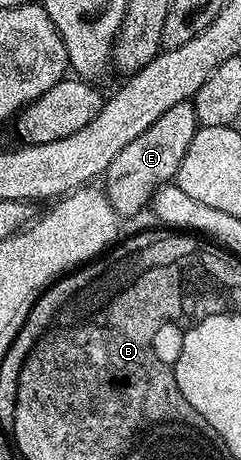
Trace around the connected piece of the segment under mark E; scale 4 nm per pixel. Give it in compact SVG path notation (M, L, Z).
M182 101L177 103L177 107L169 107L153 127L141 131L141 135L137 135L137 139L133 139L133 143L120 151L113 163L109 163L105 192L120 218L127 219L142 209L146 210L155 192L178 174L181 159L185 151L189 151L189 143L198 128L200 123L195 118L194 104Z

